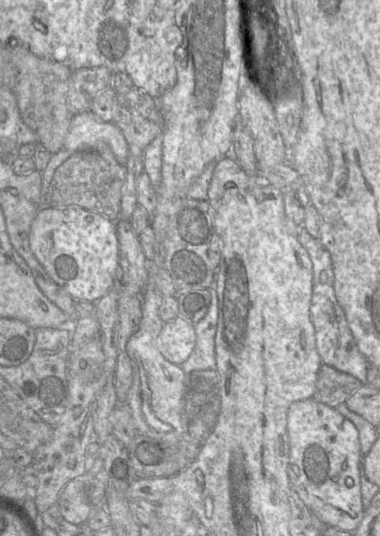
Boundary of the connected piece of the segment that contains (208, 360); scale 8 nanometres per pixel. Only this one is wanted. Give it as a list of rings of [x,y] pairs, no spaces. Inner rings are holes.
[[[216,281],[207,289],[211,294],[211,302],[206,315],[195,325],[195,347],[188,359],[179,365],[186,374],[195,370],[217,370],[215,337],[218,326],[219,301]]]

